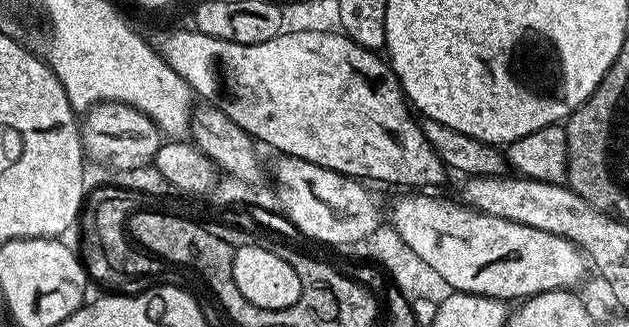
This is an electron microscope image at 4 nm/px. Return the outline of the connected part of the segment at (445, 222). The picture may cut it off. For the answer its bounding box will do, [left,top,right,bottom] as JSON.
[390,193,586,301]

